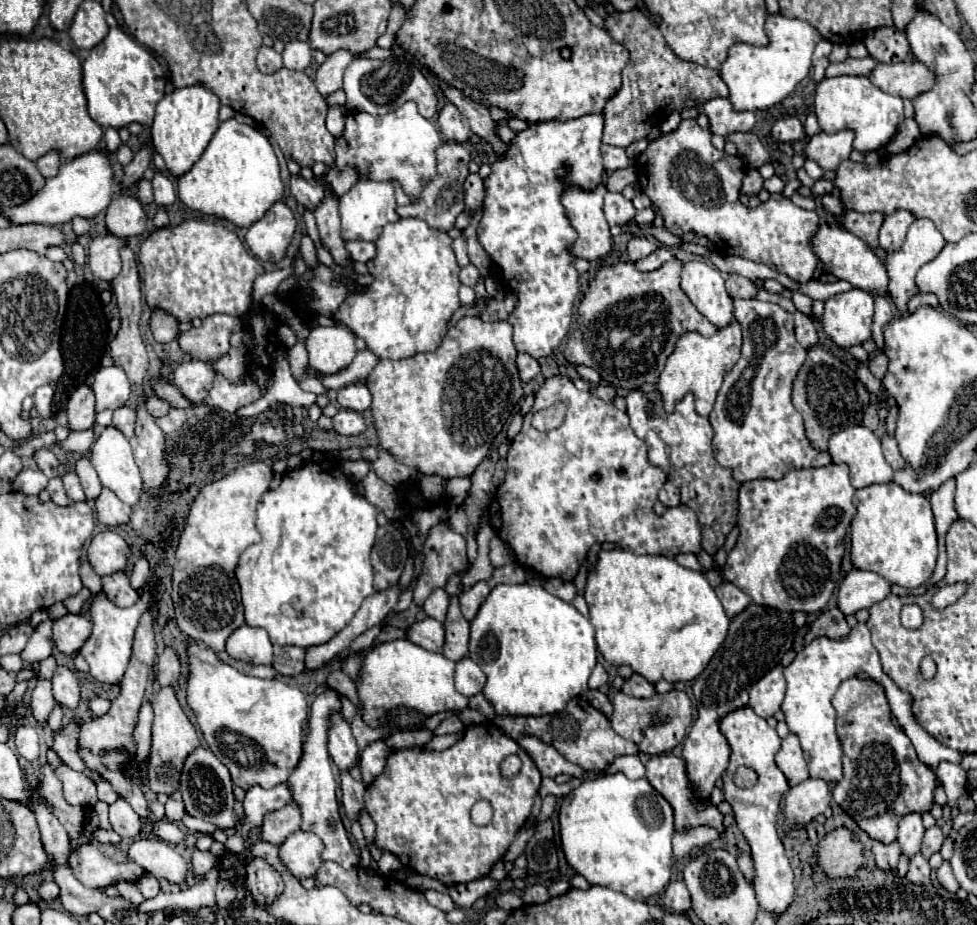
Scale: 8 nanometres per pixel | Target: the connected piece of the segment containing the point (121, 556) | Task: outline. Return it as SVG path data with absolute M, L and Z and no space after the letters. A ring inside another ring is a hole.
M111 529L97 533L89 545L89 563L101 577L107 577L117 571L127 571L129 559L131 547L119 533Z

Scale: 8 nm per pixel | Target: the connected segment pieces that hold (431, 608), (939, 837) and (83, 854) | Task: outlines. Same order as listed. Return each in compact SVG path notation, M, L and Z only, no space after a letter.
M435 589L429 597L427 597L427 601L425 601L425 605L423 605L423 611L429 615L429 617L433 617L433 619L437 619L437 621L445 621L445 615L447 615L447 607L449 607L449 595L443 591L443 589Z
M939 825L929 827L929 829L925 831L923 843L921 843L921 853L923 853L923 857L927 857L927 859L929 859L935 851L939 851L939 849L941 849L943 841L945 841L945 833L943 833L943 829L941 829Z
M85 843L71 851L69 861L81 883L93 889L105 889L117 881L133 883L145 873L145 869L133 861L111 861L95 843Z

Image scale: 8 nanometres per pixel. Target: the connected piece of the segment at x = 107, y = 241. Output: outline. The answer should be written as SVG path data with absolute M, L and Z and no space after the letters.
M115 235L95 237L89 245L89 267L91 271L105 281L111 281L121 273L121 257L119 249L123 249L125 239L119 239Z

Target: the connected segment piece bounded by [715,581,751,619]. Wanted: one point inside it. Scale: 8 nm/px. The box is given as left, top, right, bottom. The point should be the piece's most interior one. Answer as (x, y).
(733, 600)

